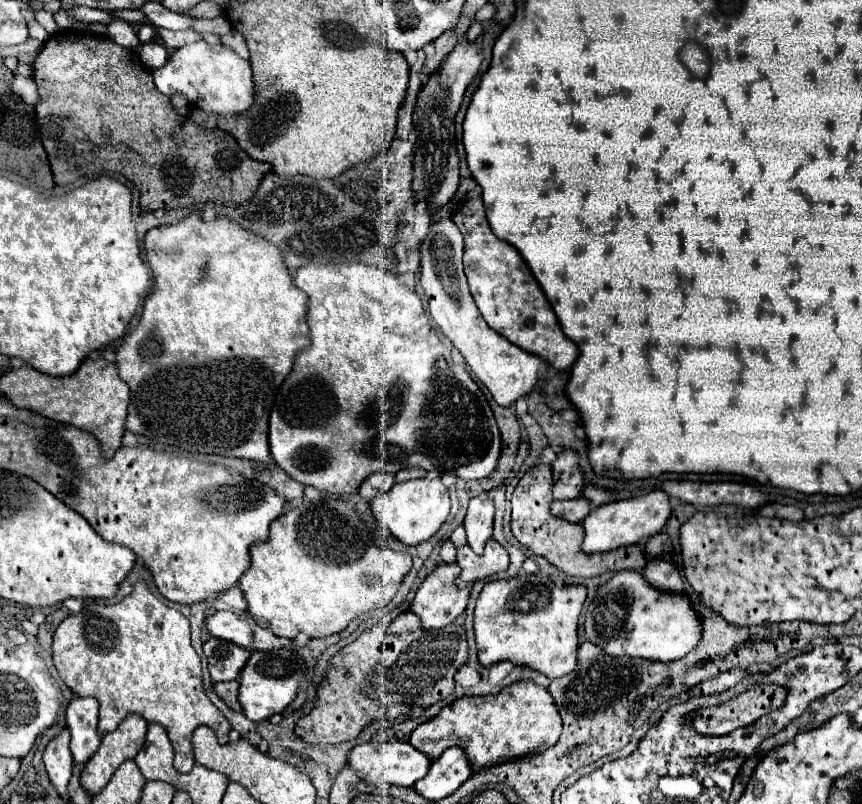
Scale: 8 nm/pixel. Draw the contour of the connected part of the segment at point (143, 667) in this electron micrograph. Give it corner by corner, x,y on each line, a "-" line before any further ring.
144,581
134,583
132,593
116,605
86,605
78,615
66,617
56,633
52,643
52,659
62,681
72,689
78,697
94,697
100,703
98,715
98,733
106,735
114,731
120,721
128,715
138,713
146,719
146,723
158,723
166,729
170,743
174,747
174,767
178,773
188,773
192,769
192,733
196,727
210,727
220,745
228,743
230,723
224,715
210,703
206,691
202,687
202,667
200,657
190,645
190,627
184,615
176,609
160,603
144,585

